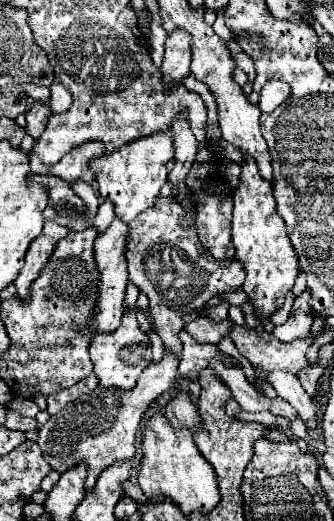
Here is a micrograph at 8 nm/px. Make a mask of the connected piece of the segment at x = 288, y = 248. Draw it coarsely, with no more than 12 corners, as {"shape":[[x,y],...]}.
{"shape":[[244,155],[232,245],[260,319],[300,273],[272,185]]}

